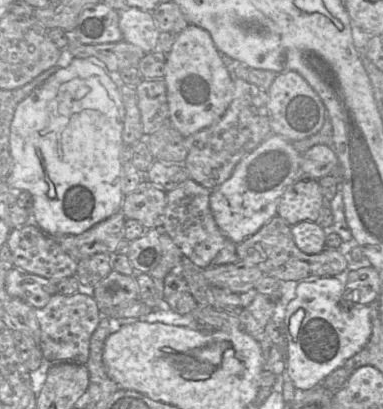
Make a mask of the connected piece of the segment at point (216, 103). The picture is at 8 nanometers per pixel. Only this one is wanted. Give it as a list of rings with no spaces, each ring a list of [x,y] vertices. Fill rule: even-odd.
[[[189,24],[167,54],[164,81],[167,87],[169,120],[185,137],[218,122],[234,98],[234,82],[210,33]]]

